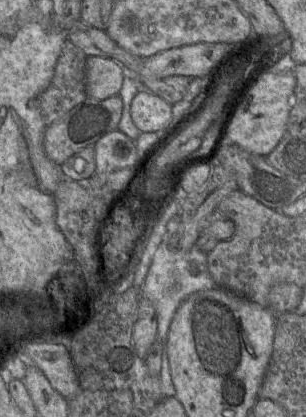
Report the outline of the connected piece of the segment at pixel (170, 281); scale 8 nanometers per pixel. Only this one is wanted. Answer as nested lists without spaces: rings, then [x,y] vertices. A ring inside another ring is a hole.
[[[161,244],[154,254],[152,263],[146,275],[141,291],[141,297],[148,299],[154,306],[157,313],[157,338],[162,344],[161,357],[161,388],[163,396],[173,397],[176,390],[172,381],[170,364],[167,351],[167,338],[172,319],[180,305],[193,293],[201,290],[209,290],[217,287],[207,266],[207,255],[194,245],[190,250],[170,250]],[[196,264],[198,272],[193,272],[192,265]]]

